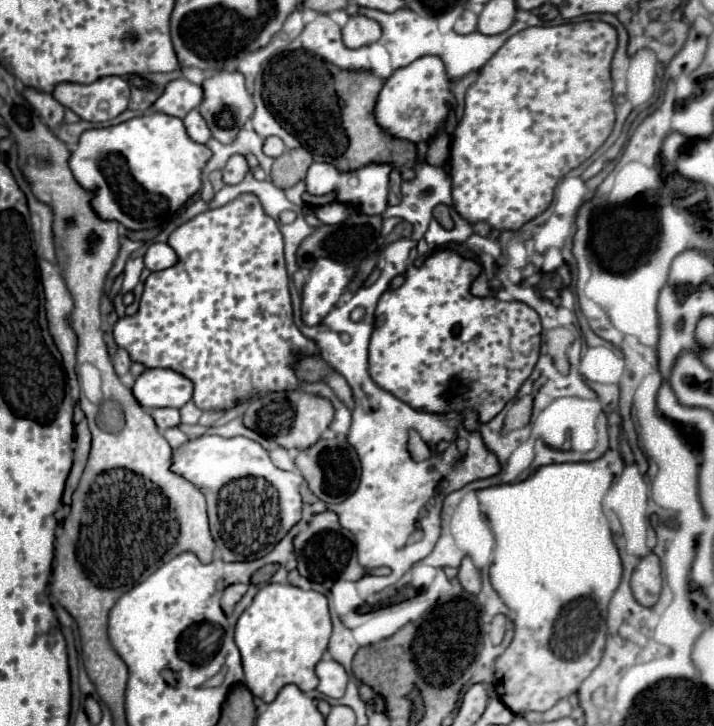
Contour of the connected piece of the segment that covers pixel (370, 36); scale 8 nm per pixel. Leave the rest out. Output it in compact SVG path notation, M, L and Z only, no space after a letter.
M365 15L349 17L347 25L343 27L343 43L351 49L375 43L381 37L381 27L377 21L371 21Z

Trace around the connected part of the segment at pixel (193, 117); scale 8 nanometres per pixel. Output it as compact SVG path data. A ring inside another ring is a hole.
M193 109L185 119L183 119L185 127L187 127L187 133L193 141L197 143L207 143L211 139L211 131L207 129L207 121L203 121L201 113L197 109Z

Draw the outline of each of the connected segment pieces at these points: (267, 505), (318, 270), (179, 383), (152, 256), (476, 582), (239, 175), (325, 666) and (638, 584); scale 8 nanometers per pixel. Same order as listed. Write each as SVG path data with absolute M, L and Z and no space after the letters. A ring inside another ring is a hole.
M195 437L175 449L171 469L205 495L211 535L223 561L255 561L267 555L301 519L301 473L275 467L269 453L247 437ZM245 477L247 483L233 483Z
M319 259L311 271L311 279L303 287L301 313L307 325L319 325L323 317L335 307L343 289L349 283L347 265L333 259Z
M147 369L133 385L133 395L143 407L183 407L193 397L187 377L171 369Z
M153 243L145 255L145 267L151 271L163 271L177 265L177 253L167 243Z
M465 557L461 567L459 567L459 575L457 575L461 587L467 591L467 593L473 593L477 595L481 591L481 579L479 579L479 569L473 565L471 557Z
M233 155L223 169L223 181L227 185L237 185L237 183L243 181L247 171L249 171L249 165L247 165L245 157L243 155Z
M319 661L317 663L317 677L319 677L319 693L323 693L325 697L333 697L339 699L345 693L347 687L347 673L345 669L337 663L337 661Z
M655 553L639 559L631 575L631 591L641 605L653 605L657 601L661 591L661 567Z

